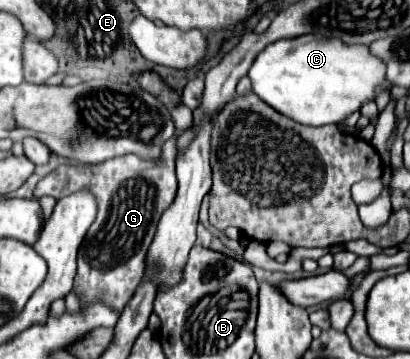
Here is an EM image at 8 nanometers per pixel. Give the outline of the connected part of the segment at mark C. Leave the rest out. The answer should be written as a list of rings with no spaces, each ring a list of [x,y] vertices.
[[[304,34],[292,40],[286,38],[266,46],[254,60],[248,76],[252,80],[252,92],[256,92],[266,104],[270,104],[280,114],[306,126],[340,124],[350,114],[358,112],[366,102],[376,100],[378,90],[390,92],[394,86],[386,78],[386,64],[378,56],[374,56],[368,46],[346,44],[340,38],[320,38],[316,34]]]

